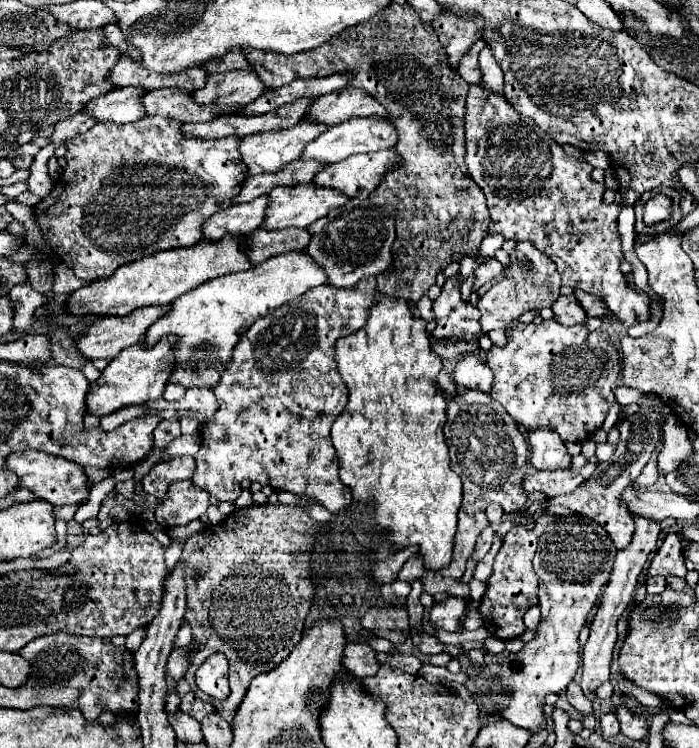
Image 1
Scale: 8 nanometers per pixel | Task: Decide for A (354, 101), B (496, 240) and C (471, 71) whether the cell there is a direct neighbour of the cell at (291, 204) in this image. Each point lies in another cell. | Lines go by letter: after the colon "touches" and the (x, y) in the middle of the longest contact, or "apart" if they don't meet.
A: apart
B: apart
C: apart

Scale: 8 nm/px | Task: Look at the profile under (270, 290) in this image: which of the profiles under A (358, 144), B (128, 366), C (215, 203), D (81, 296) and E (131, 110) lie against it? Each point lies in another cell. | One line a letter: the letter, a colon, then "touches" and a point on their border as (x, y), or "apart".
A: apart
B: touches (173, 350)
C: apart
D: touches (210, 280)
E: apart

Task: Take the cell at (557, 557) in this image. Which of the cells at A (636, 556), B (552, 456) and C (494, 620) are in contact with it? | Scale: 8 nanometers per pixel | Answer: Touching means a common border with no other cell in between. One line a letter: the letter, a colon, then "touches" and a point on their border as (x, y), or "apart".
A: touches (609, 578)
B: apart
C: touches (532, 560)

